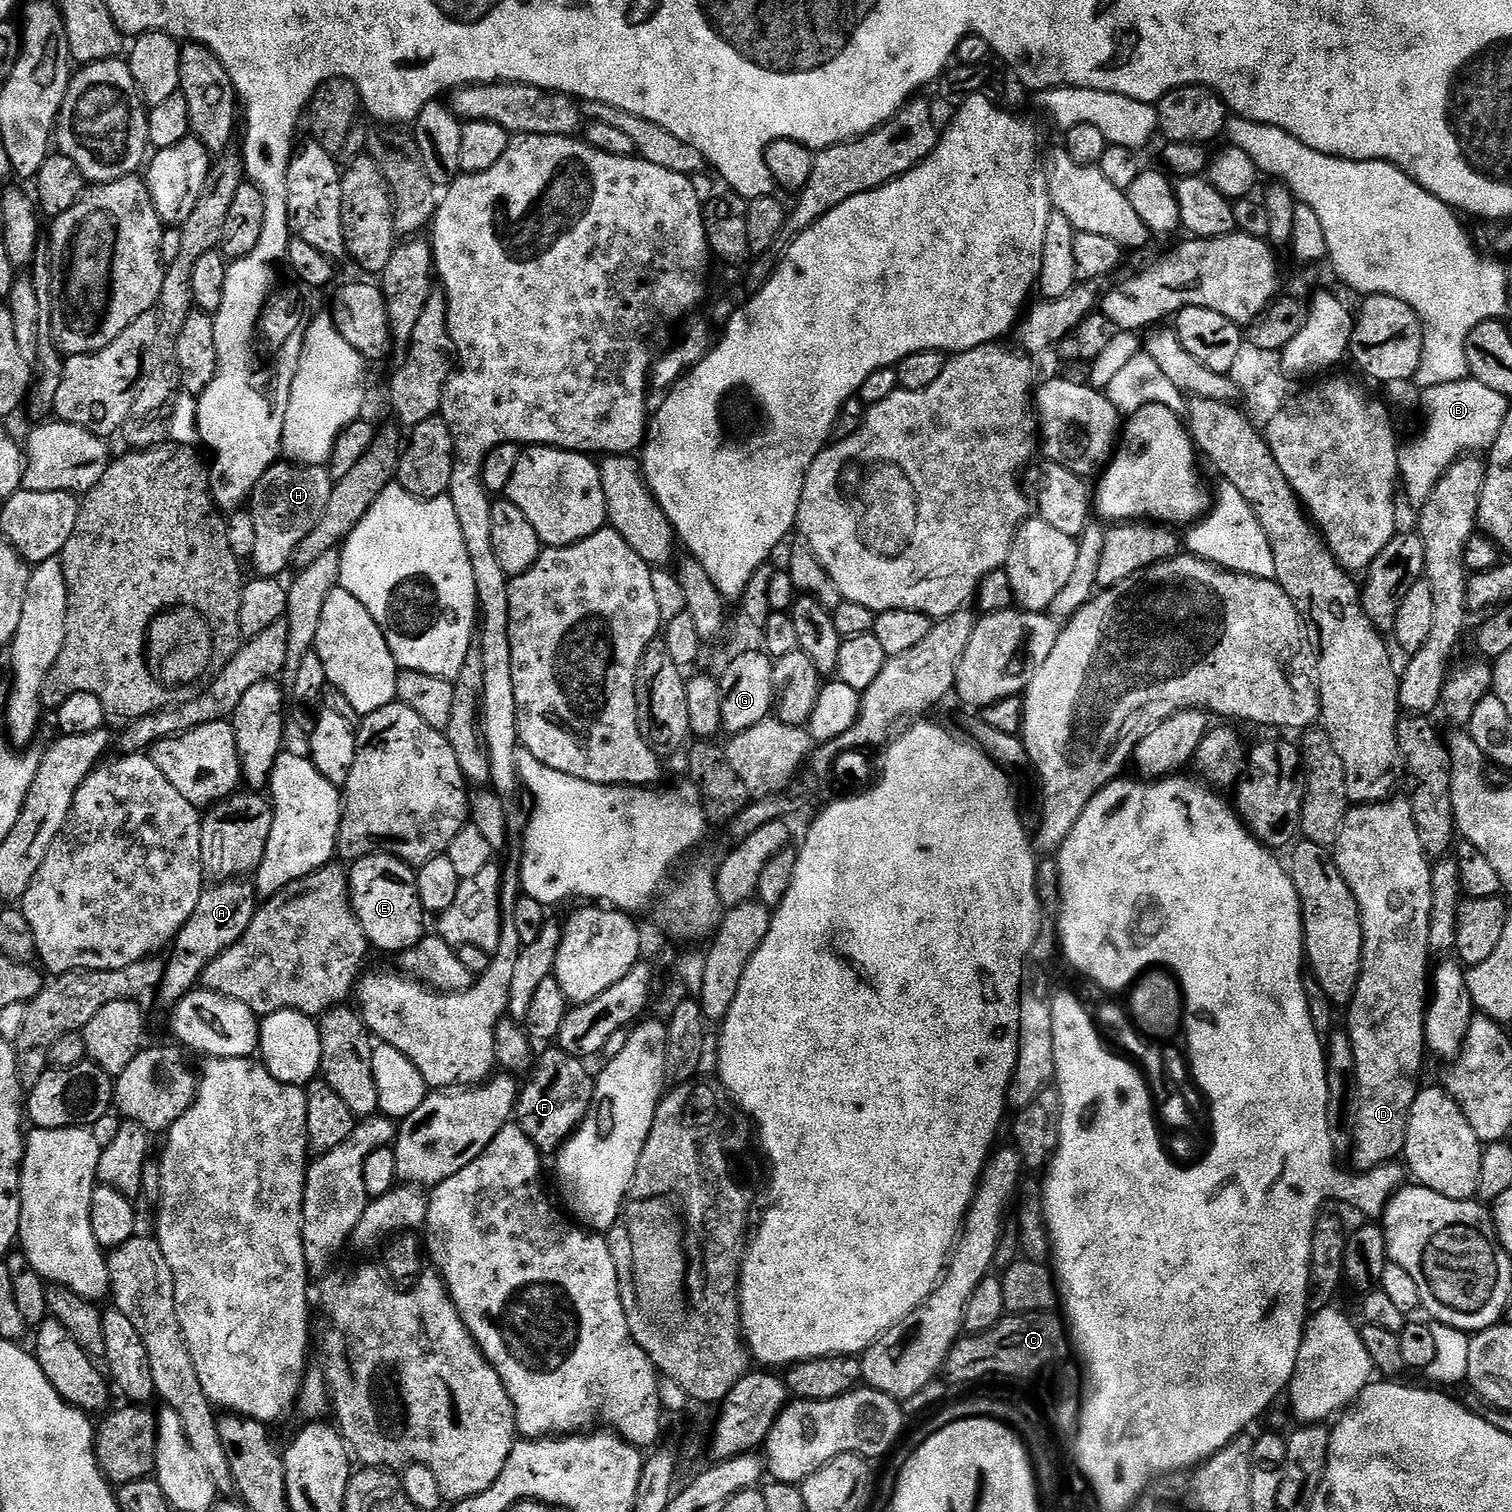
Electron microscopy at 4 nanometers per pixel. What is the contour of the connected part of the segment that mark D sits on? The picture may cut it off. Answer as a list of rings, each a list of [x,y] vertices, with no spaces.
[[[1389,798],[1381,804],[1361,804],[1349,807],[1346,818],[1340,827],[1340,833],[1334,845],[1334,859],[1342,878],[1350,886],[1354,898],[1358,902],[1358,910],[1362,918],[1362,934],[1364,935],[1364,953],[1362,954],[1362,970],[1358,978],[1358,986],[1351,1004],[1347,1005],[1348,1025],[1346,1031],[1350,1042],[1354,1046],[1354,1066],[1356,1078],[1354,1081],[1354,1099],[1346,1108],[1346,1123],[1348,1131],[1352,1134],[1352,1147],[1350,1157],[1352,1164],[1360,1174],[1377,1171],[1383,1164],[1391,1164],[1404,1151],[1406,1142],[1406,1126],[1410,1106],[1414,1106],[1414,1098],[1422,1087],[1420,1071],[1424,1068],[1424,1056],[1426,1057],[1426,1045],[1424,1043],[1424,1014],[1428,1011],[1430,999],[1430,964],[1428,968],[1428,956],[1430,957],[1430,906],[1432,905],[1432,864],[1429,856],[1422,850],[1422,841],[1418,838],[1418,826],[1414,826],[1414,814],[1407,798]]]

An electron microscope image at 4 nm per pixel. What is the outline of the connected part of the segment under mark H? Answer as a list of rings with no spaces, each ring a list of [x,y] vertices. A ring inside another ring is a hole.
[[[277,462],[268,468],[250,497],[254,530],[258,532],[258,542],[254,542],[254,554],[250,558],[250,564],[256,567],[256,576],[283,577],[283,572],[292,564],[292,555],[298,550],[302,538],[306,538],[306,534],[318,526],[330,502],[333,485],[334,481],[323,465]]]

